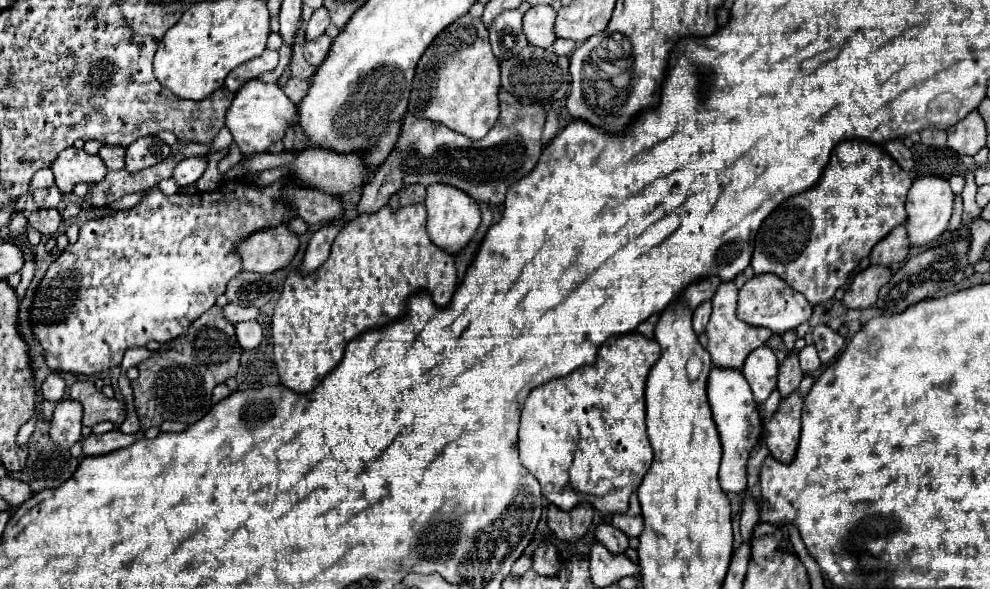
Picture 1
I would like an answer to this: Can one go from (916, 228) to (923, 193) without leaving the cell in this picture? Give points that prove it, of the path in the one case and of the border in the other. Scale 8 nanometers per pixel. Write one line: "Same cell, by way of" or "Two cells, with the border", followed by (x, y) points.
Same cell, by way of (927, 208)

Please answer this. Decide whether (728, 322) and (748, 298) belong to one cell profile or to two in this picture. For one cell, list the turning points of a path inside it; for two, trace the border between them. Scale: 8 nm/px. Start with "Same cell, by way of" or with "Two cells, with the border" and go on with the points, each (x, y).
Two cells, with the border (739, 290), (738, 304), (736, 305), (737, 316), (743, 322), (751, 324), (751, 326), (763, 327), (774, 333)

